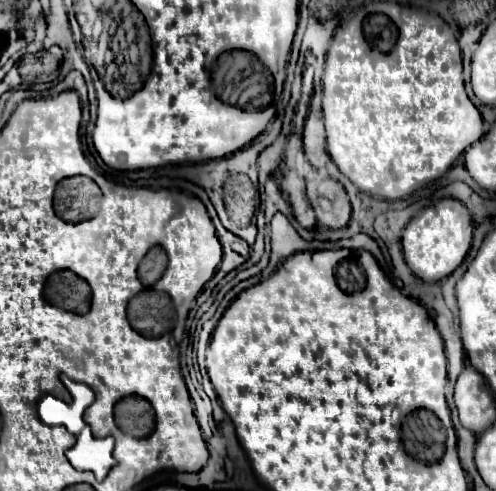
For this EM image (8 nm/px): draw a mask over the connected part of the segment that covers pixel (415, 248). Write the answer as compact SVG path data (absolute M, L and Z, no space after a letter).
M442 198L436 204L420 210L402 234L402 252L410 270L424 282L438 282L450 276L464 260L472 244L472 216L456 198Z

